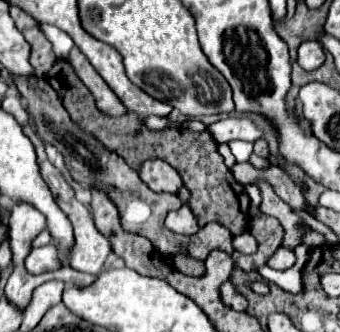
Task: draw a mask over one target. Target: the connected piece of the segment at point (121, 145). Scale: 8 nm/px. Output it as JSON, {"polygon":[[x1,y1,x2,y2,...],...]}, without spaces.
{"polygon":[[56,59,54,67,46,73,46,79,56,89,58,97,62,99,62,105,66,107,66,111,70,113,74,123,78,127,82,127,82,131,92,133,98,141,104,143,104,147,122,155,130,167,138,169,140,159,150,159,150,157,160,157,160,159,168,161,172,167,176,167,176,171,180,173,180,177,184,181,184,187,190,191,188,207,196,215,198,225,204,225,204,219,214,219,214,221,226,225,234,235,240,235,248,229,248,219,244,217,244,211,248,211,248,207,240,199,240,193,236,191,238,183,234,181,230,169,224,165,224,161,218,153,218,145,208,131,194,133,184,127,152,131,152,129,146,129,144,119,134,113,126,113,122,117,108,117,106,113,98,111,92,93,76,77,68,59]]}

